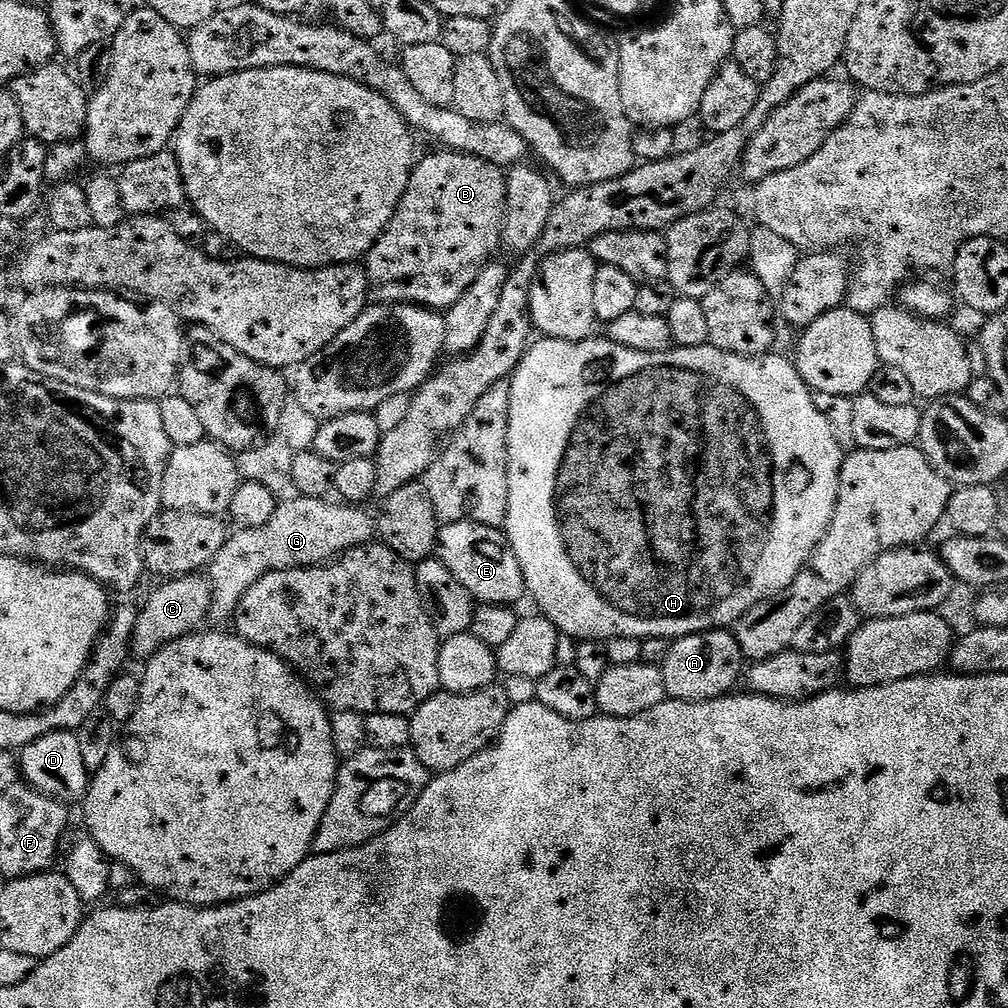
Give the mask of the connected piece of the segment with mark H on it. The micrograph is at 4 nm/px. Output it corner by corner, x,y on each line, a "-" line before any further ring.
540,338
525,351
520,359
520,365
510,377
508,393
510,394
510,406
508,407
508,509
504,519
503,533
508,541
518,566
524,575
524,586
527,595
532,595
532,600
537,604
539,611
554,627
563,635
575,637
577,641
595,640
607,642
616,636
634,638
638,641
664,640
691,636
694,632
710,632
724,630
735,625
751,608
771,601
777,594
783,594
794,582
794,578
806,567
812,552
820,544
828,523
832,521
832,515
836,509
836,495
840,485
840,465
842,463
842,451
836,436
832,433
832,424
820,413
820,408
815,404
813,393
810,391
804,379
798,374
795,363
784,356
777,354
765,354
762,356
740,356
733,352
718,350
708,343
698,347
674,346
666,351
643,352
642,350
630,350
626,346
618,346
613,340
607,338
589,338
586,340
550,340

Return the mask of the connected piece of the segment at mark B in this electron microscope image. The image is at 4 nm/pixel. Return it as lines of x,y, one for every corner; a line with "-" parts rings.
439,151
432,152
429,156
422,157
421,160
419,157
415,161
408,178
408,186
404,190
404,196
400,199
400,205
396,207
396,212
392,215
392,220
389,224
384,227
382,235
376,239
375,244
372,245
372,249
368,251
366,257
366,275
370,281
371,291
376,296
375,299
377,301
387,302
389,305
419,304
433,310
447,310
452,307
454,302
458,302
458,298
462,298
462,294
474,282
474,278
489,259
488,251
492,248
492,240
494,244
494,237
497,235
498,225
502,215
502,205
504,203
504,172
497,164
486,162
477,156
469,156
467,152

